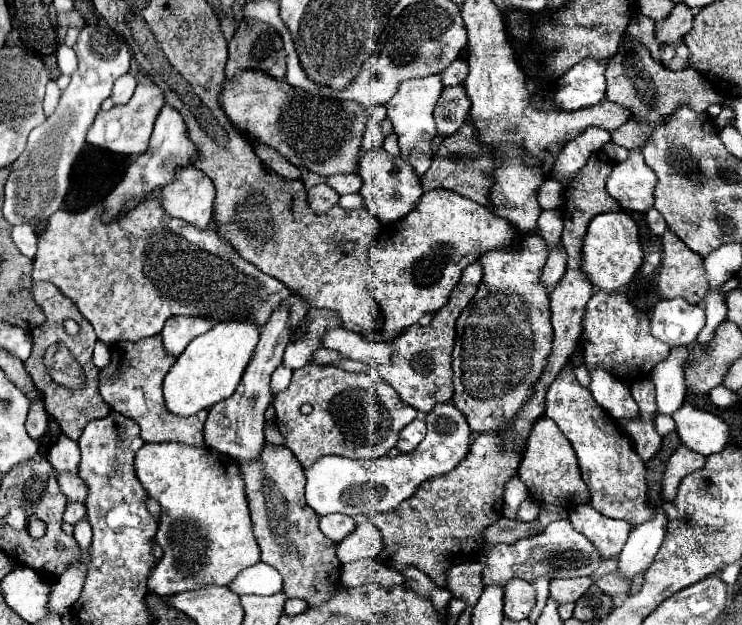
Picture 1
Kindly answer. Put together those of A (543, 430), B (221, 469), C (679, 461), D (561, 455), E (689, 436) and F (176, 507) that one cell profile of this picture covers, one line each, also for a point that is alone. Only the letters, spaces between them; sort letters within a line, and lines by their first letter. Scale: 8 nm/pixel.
A D
B F
C
E

